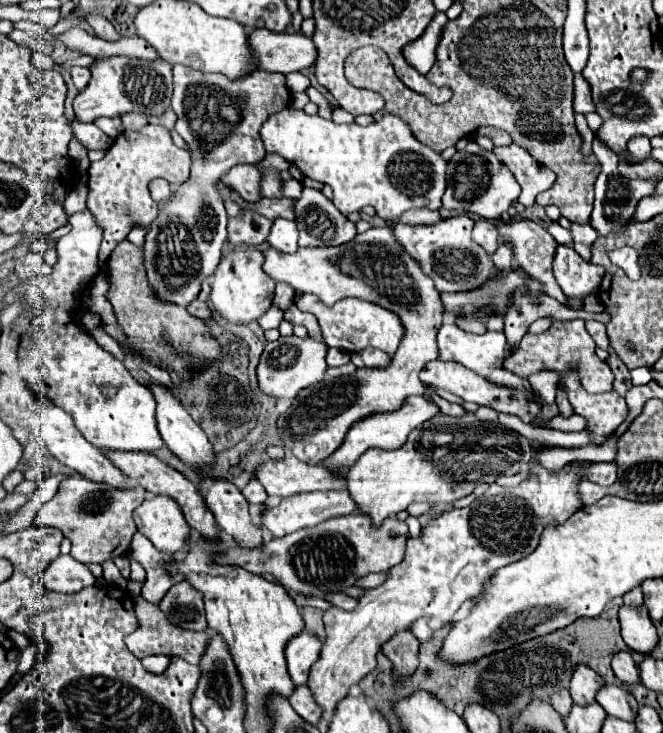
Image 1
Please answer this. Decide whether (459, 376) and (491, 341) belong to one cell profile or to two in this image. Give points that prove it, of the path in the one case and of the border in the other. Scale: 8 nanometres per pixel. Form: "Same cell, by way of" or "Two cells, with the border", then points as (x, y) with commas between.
Two cells, with the border (438, 358), (443, 361), (460, 363), (476, 371), (490, 382), (514, 387), (514, 390), (532, 390)

